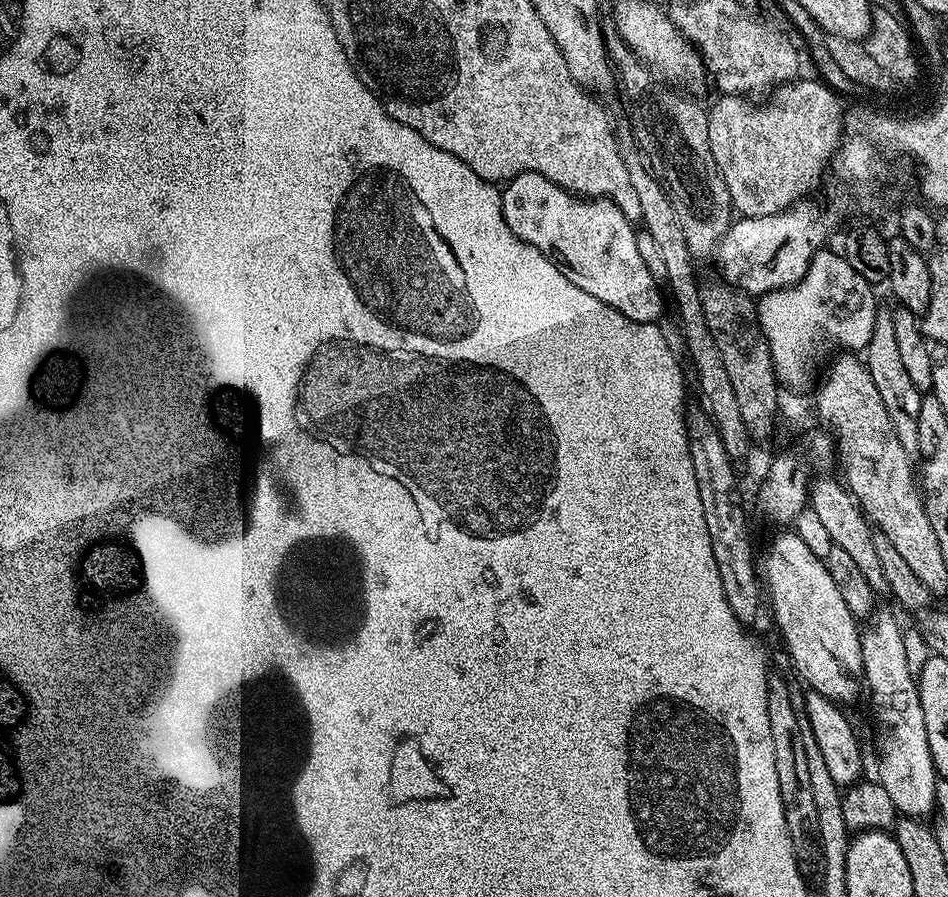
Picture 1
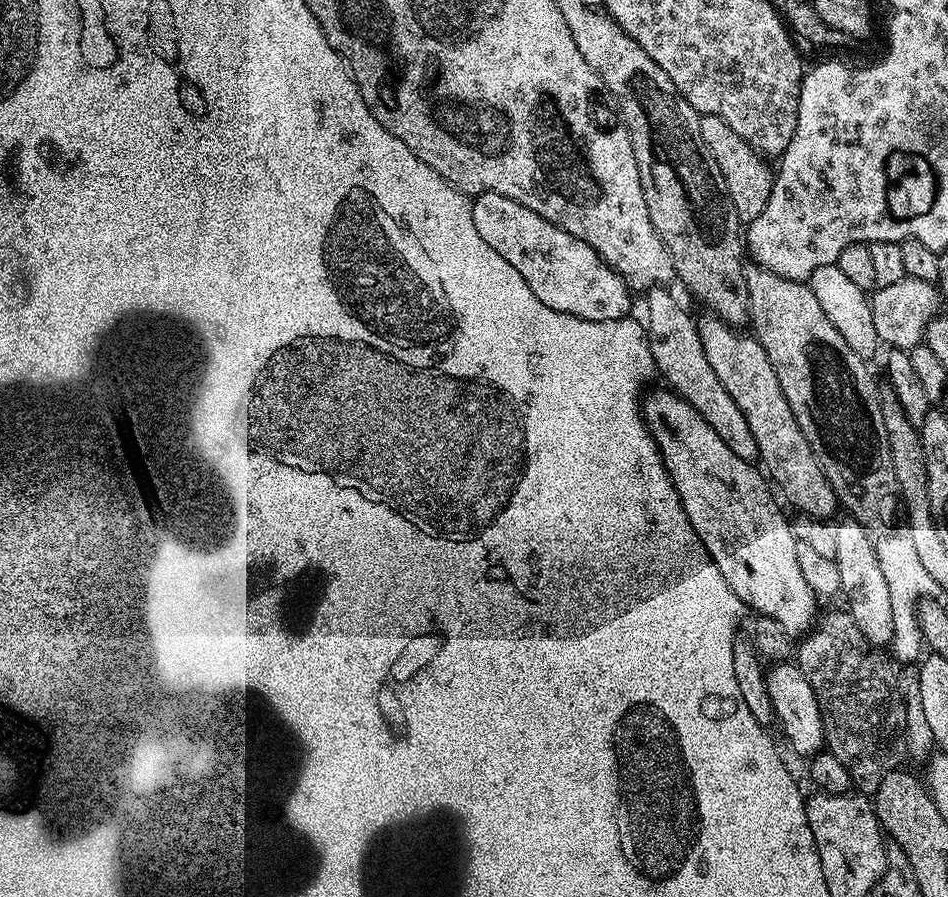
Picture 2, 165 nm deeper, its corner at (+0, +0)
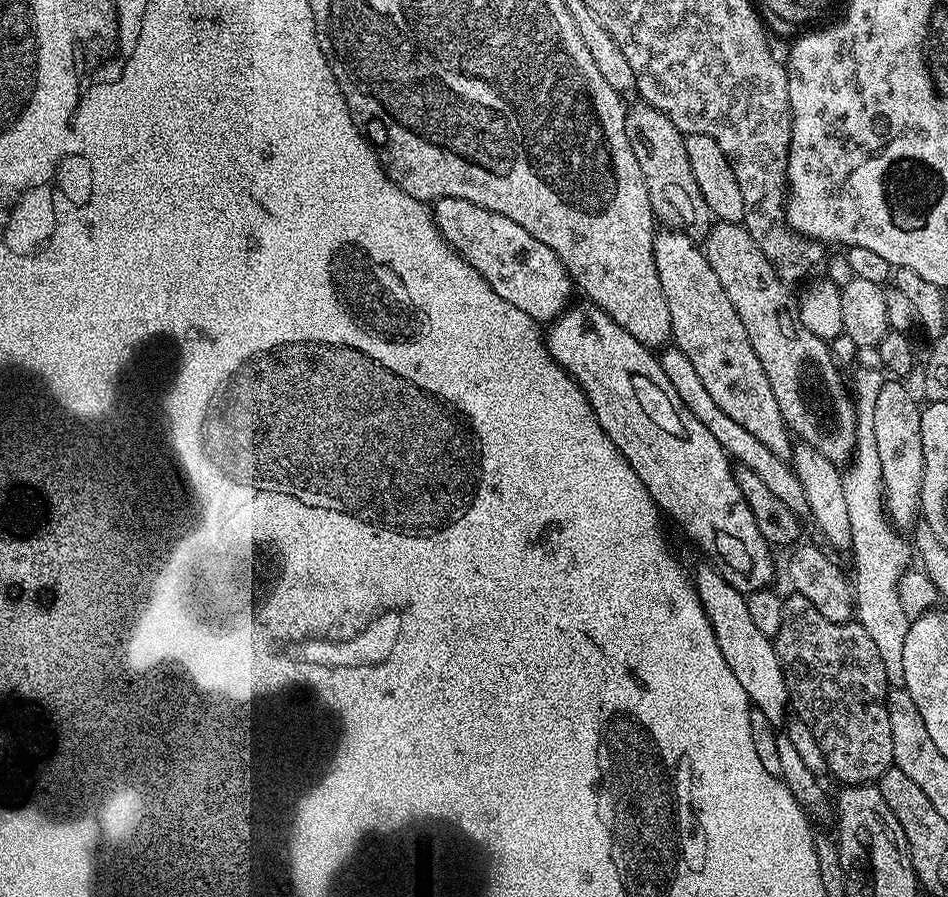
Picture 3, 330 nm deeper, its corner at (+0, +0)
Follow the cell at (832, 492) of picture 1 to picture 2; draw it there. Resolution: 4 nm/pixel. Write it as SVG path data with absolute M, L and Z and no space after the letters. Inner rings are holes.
M711 314L699 317L697 328L702 350L706 350L706 359L710 361L714 374L718 374L718 382L722 382L722 386L726 386L726 394L738 402L738 410L742 410L750 431L754 433L754 442L758 442L760 451L758 460L766 469L767 479L785 501L788 499L797 508L797 513L813 520L835 517L838 501L834 490L814 450L810 450L810 442L806 442L806 434L802 434L794 418L794 410L790 410L790 402L786 402L786 394L782 394L782 386L778 386L778 374L774 374L774 366L770 366L766 350L762 350L755 335L737 330L731 324L723 324Z

